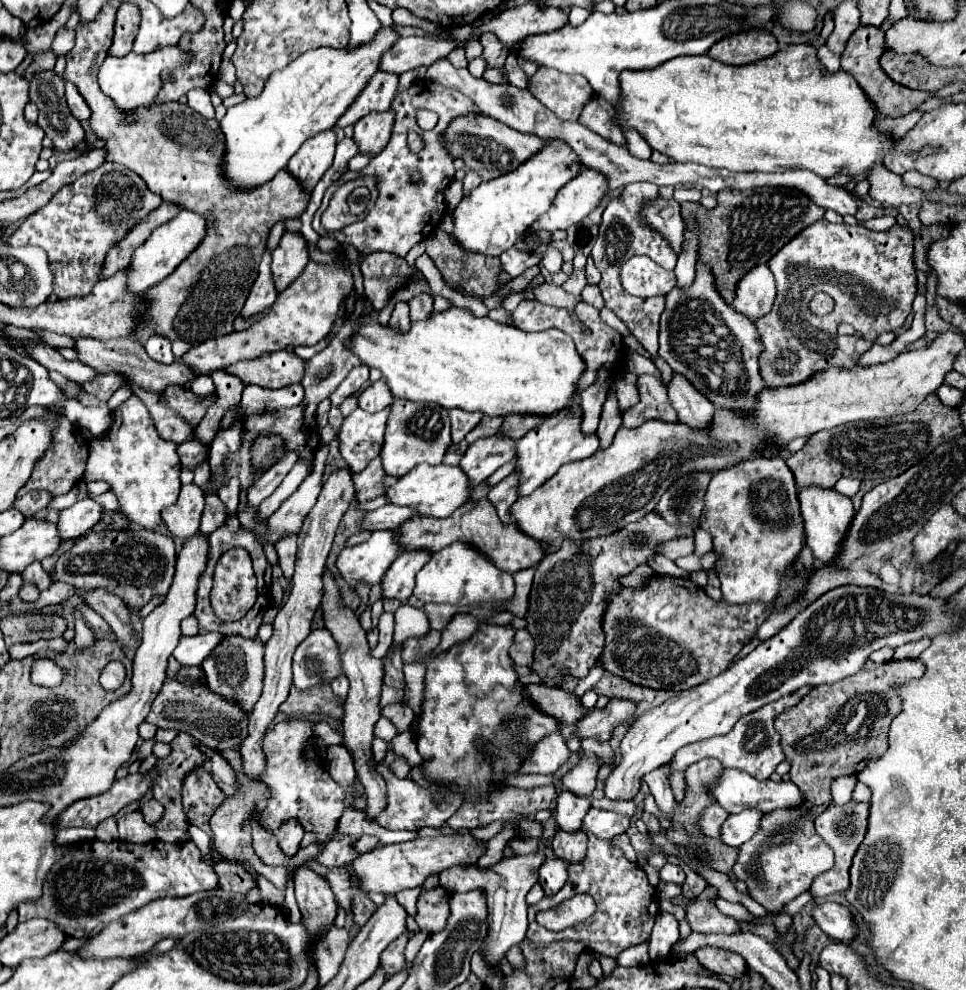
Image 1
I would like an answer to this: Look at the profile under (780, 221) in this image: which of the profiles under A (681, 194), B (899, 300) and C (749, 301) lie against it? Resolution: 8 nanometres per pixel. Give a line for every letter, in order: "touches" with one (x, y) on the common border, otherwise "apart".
A: touches (689, 202)
B: touches (793, 237)
C: touches (742, 278)

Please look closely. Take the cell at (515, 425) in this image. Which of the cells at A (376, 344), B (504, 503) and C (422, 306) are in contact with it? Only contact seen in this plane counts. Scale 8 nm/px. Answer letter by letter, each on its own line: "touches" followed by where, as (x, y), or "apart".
A: touches (524, 414)
B: apart
C: apart

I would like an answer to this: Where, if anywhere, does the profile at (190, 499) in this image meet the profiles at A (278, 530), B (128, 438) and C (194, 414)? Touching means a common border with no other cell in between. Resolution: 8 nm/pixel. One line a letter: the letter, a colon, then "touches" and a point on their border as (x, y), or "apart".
A: apart
B: touches (170, 505)
C: apart

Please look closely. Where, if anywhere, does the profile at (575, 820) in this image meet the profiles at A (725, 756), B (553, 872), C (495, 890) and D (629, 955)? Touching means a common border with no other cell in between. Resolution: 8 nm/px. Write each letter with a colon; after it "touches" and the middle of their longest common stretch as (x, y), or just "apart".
A: apart
B: apart
C: touches (555, 812)
D: apart

